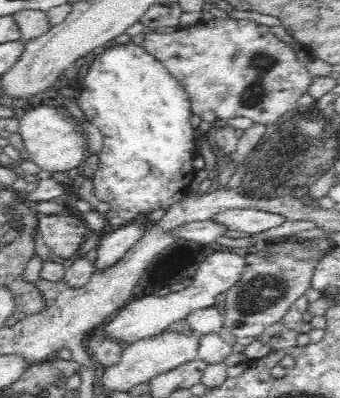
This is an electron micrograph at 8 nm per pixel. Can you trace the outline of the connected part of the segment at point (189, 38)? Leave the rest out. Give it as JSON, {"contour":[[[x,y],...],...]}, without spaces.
{"contour":[[[212,18],[206,21],[199,21],[192,27],[187,29],[178,29],[177,32],[170,33],[170,35],[161,35],[160,33],[145,33],[145,39],[143,43],[143,48],[150,55],[153,55],[160,63],[164,64],[166,70],[169,71],[171,76],[174,76],[174,79],[184,88],[184,91],[188,94],[190,103],[192,104],[192,113],[197,115],[204,121],[208,121],[211,125],[214,124],[218,119],[234,119],[234,118],[248,118],[251,119],[256,124],[262,124],[268,129],[274,127],[278,120],[281,120],[288,112],[296,110],[298,106],[298,99],[302,95],[308,93],[308,87],[312,83],[312,76],[307,70],[307,67],[302,66],[294,50],[288,45],[285,45],[277,35],[274,35],[270,30],[270,26],[260,25],[256,22],[250,20],[240,20],[233,18]]]}

